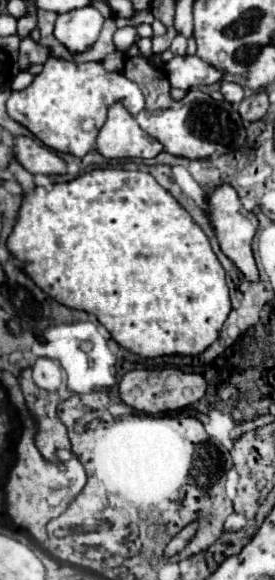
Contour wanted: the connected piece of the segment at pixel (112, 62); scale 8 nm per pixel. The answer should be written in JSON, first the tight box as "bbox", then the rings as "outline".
{"bbox":[102,50,124,72],"outline":[[[116,50],[116,52],[112,52],[112,54],[108,54],[104,60],[102,60],[102,66],[106,68],[106,70],[112,70],[112,72],[120,72],[122,68],[124,68],[124,54],[120,52],[120,50]]]}

